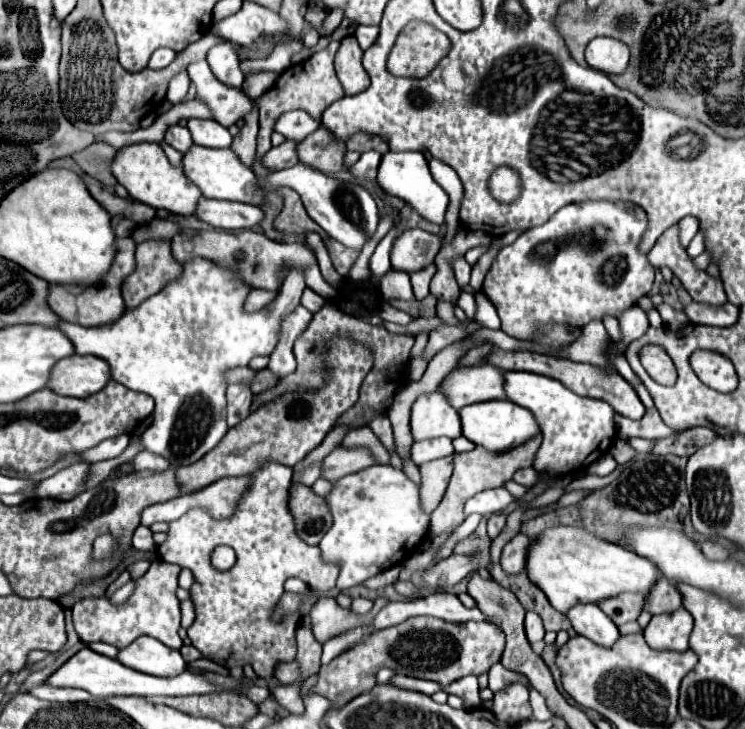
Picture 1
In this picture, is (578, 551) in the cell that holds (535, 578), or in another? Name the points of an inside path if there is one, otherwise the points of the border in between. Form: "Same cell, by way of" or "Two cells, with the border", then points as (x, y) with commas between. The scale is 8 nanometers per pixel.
Same cell, by way of (549, 552), (576, 549)

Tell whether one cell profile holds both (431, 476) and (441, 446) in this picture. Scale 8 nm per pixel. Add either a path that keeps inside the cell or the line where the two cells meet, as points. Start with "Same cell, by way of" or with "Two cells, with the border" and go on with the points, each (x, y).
Two cells, with the border (420, 467), (422, 464), (431, 462), (432, 460), (437, 460), (438, 458), (445, 458), (446, 456), (454, 455)

